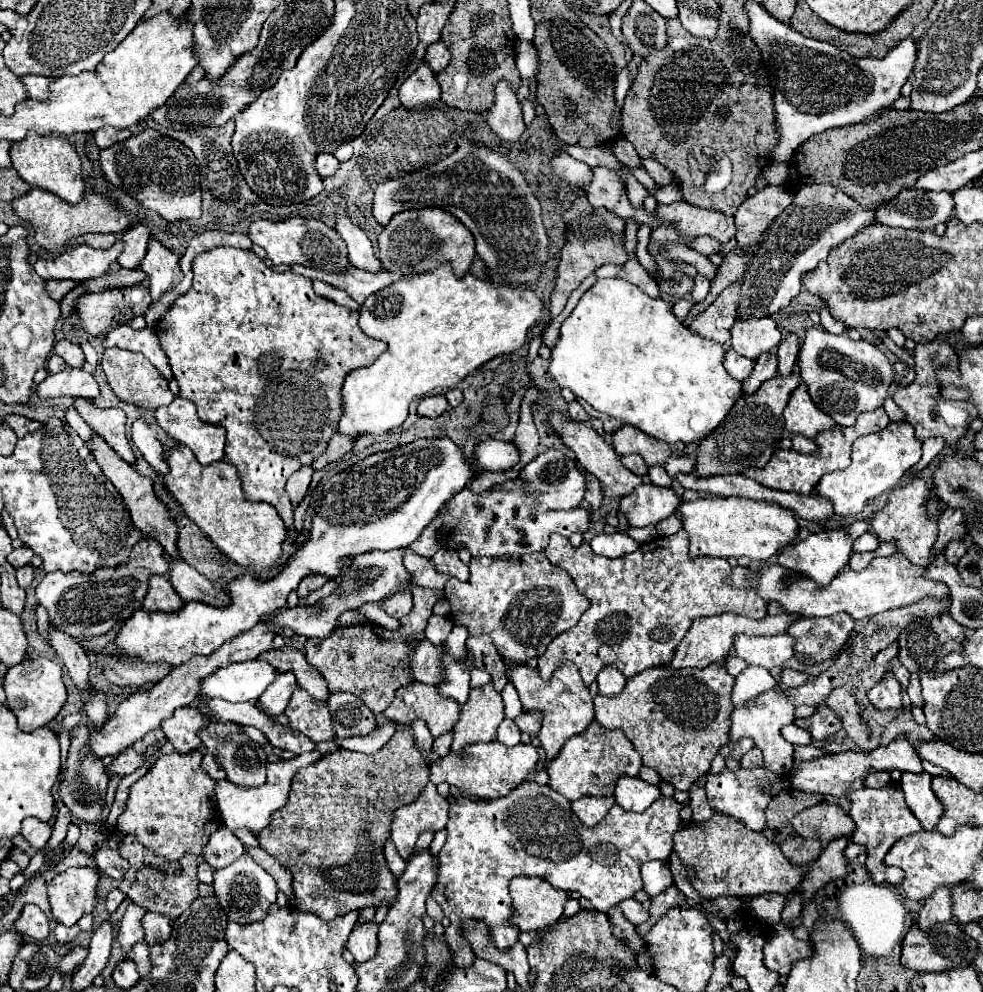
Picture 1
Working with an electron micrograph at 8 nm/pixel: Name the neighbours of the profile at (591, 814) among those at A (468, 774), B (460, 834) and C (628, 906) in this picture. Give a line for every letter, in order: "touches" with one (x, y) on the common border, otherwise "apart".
A: apart
B: touches (582, 821)
C: apart

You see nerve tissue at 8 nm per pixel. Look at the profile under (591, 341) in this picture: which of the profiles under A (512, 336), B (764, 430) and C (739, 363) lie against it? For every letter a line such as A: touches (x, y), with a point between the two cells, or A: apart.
A: apart
B: touches (722, 421)
C: touches (728, 371)

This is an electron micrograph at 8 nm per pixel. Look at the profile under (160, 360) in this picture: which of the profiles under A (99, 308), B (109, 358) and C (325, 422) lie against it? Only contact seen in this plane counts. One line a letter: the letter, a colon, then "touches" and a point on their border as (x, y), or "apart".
A: touches (113, 328)
B: touches (144, 356)
C: touches (163, 351)

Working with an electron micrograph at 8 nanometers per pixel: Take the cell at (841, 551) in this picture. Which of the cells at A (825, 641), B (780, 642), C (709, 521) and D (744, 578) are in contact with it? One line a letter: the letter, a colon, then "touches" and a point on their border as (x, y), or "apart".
A: apart
B: apart
C: touches (786, 545)
D: touches (817, 582)

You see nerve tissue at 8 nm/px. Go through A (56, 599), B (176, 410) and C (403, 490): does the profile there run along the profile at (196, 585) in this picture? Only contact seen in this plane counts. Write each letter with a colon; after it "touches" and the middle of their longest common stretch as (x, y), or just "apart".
A: touches (168, 566)
B: apart
C: touches (212, 604)

